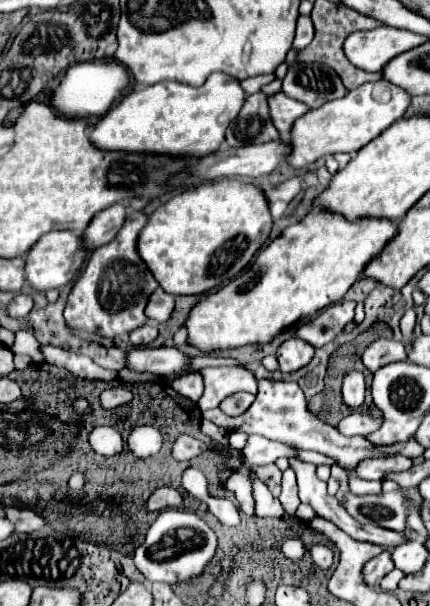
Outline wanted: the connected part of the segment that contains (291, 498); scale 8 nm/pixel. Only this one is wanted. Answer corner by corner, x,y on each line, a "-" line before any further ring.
286,470
282,476
282,492
278,496
278,500
282,502
286,512
296,512
300,500
298,500
298,486
294,482
294,470

